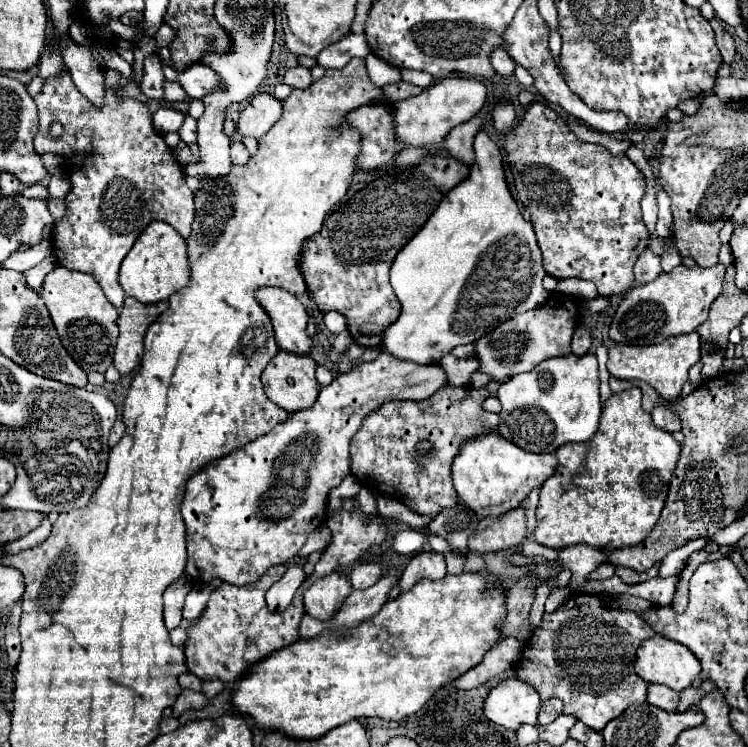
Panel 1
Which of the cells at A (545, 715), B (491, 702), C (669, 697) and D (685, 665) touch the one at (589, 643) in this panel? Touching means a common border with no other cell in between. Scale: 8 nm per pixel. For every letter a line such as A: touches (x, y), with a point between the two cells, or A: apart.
A: touches (559, 699)
B: touches (531, 687)
C: touches (646, 692)
D: touches (635, 660)

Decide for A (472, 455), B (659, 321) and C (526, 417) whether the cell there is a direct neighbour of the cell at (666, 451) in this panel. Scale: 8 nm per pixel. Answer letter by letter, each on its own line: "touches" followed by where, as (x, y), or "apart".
A: touches (555, 470)
B: apart
C: touches (585, 440)

